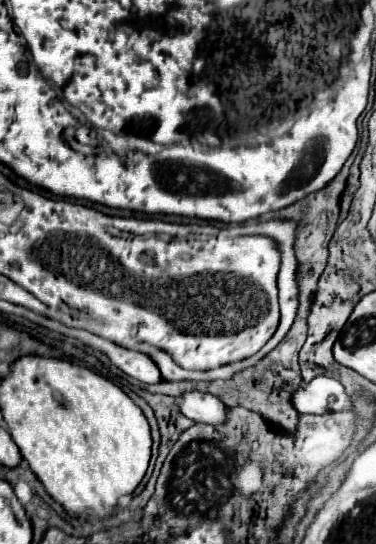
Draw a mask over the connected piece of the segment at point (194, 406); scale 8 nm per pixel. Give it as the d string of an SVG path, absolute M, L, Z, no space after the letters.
M184 392L178 402L180 412L196 424L224 424L226 406L208 392Z

